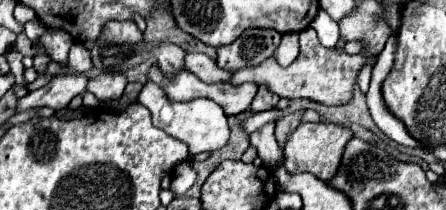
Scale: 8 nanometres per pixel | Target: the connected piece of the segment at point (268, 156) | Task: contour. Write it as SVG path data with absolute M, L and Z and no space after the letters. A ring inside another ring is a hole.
M274 122L264 124L256 132L250 134L250 144L258 150L258 156L264 166L280 166L282 162L282 150L274 138Z

